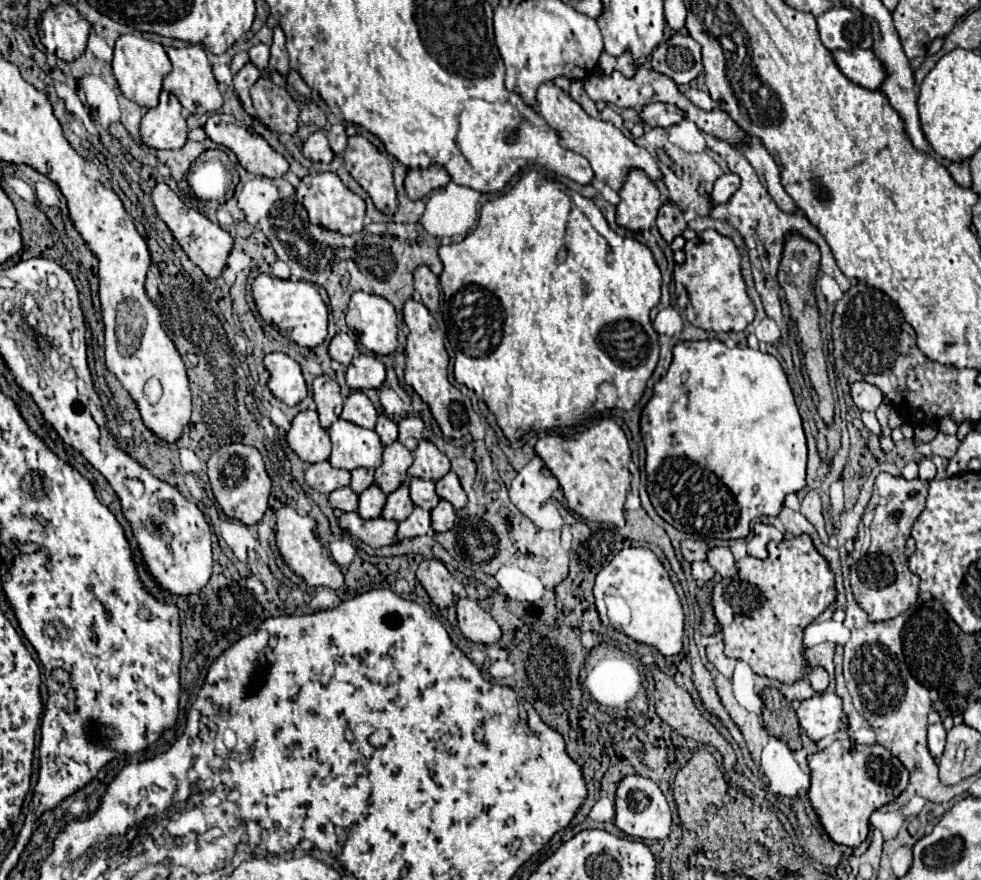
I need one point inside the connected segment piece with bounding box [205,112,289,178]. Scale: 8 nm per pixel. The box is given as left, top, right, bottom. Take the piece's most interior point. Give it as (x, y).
(255, 155)

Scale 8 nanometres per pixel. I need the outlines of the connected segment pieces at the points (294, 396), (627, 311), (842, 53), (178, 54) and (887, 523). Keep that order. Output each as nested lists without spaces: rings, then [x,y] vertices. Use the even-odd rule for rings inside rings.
[[[271,352],[265,356],[265,368],[269,370],[271,392],[289,406],[299,404],[307,396],[307,384],[301,366],[283,352]]]
[[[531,168],[507,194],[485,202],[481,208],[477,228],[471,234],[467,234],[465,240],[441,246],[439,258],[443,262],[443,272],[439,276],[441,290],[445,296],[443,320],[447,324],[447,336],[455,350],[454,378],[467,388],[483,386],[483,400],[487,408],[495,414],[497,424],[511,442],[517,442],[523,434],[533,430],[576,425],[584,416],[591,416],[593,412],[603,412],[611,408],[631,410],[641,400],[647,382],[659,362],[657,332],[651,326],[649,312],[653,306],[657,306],[661,298],[661,272],[651,250],[645,244],[637,242],[635,238],[623,238],[615,234],[593,200],[579,196],[565,184],[545,178],[545,174],[541,174],[537,168]]]
[[[833,50],[833,60],[839,66],[839,70],[855,84],[863,88],[877,90],[885,78],[885,70],[879,64],[879,60],[873,56],[871,50]]]
[[[191,44],[185,48],[167,48],[167,54],[169,54],[169,60],[173,62],[173,70],[169,76],[165,76],[163,88],[179,98],[185,112],[187,114],[205,114],[211,110],[219,110],[223,106],[223,96],[217,88],[217,80],[211,72],[211,64],[207,60],[203,46]]]
[[[881,472],[875,480],[873,498],[859,522],[855,550],[851,554],[851,588],[859,606],[869,614],[869,620],[891,620],[917,602],[919,578],[909,570],[907,556],[903,554],[905,542],[911,536],[913,522],[925,508],[929,480],[891,476]]]

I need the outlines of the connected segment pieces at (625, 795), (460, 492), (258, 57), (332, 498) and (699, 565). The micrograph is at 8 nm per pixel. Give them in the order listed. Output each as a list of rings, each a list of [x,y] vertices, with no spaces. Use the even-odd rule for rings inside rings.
[[[627,776],[617,788],[615,800],[615,826],[633,838],[665,840],[671,832],[671,810],[661,788],[643,776]]]
[[[451,470],[437,482],[437,494],[443,500],[449,500],[455,510],[461,510],[467,504],[467,494],[457,478],[457,474]]]
[[[255,44],[251,50],[249,50],[249,62],[255,64],[257,68],[265,68],[267,60],[269,60],[269,46],[267,44]]]
[[[343,486],[329,494],[329,504],[337,512],[355,512],[359,508],[359,496],[351,490],[351,486]]]
[[[693,562],[693,566],[691,566],[691,574],[693,574],[693,578],[697,580],[697,584],[701,586],[701,584],[709,582],[709,580],[715,576],[715,570],[711,568],[709,562]]]

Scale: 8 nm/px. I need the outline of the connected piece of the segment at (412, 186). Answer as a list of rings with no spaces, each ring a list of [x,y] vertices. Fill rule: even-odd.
[[[435,164],[425,170],[409,170],[407,178],[405,178],[405,190],[411,200],[419,200],[425,194],[429,194],[431,190],[445,186],[449,180],[451,180],[451,176],[447,174],[447,170],[439,164]]]

